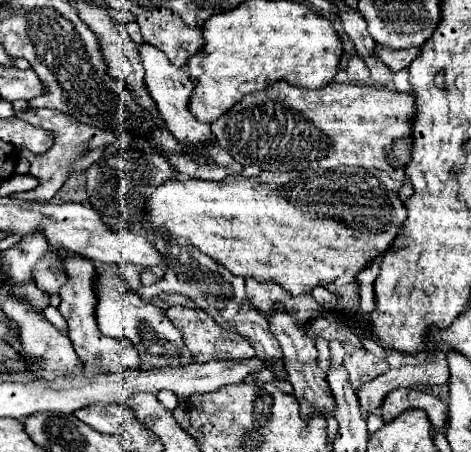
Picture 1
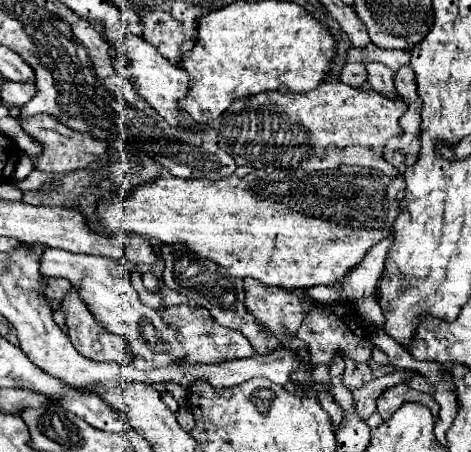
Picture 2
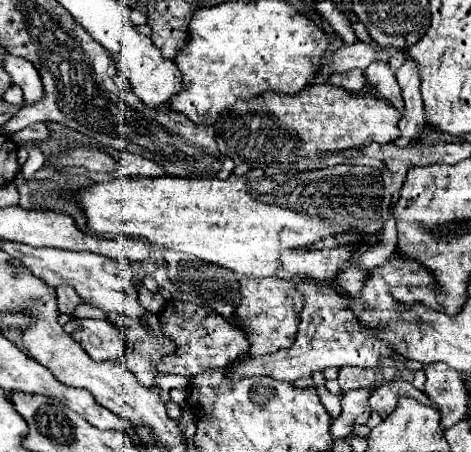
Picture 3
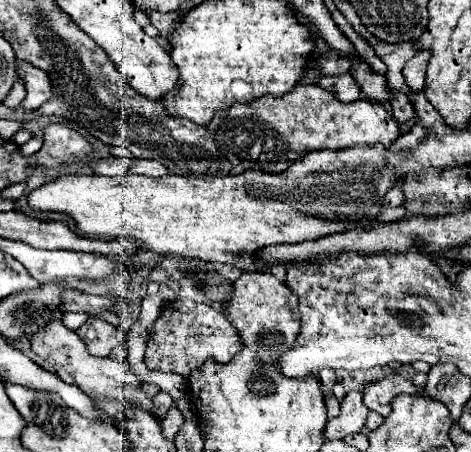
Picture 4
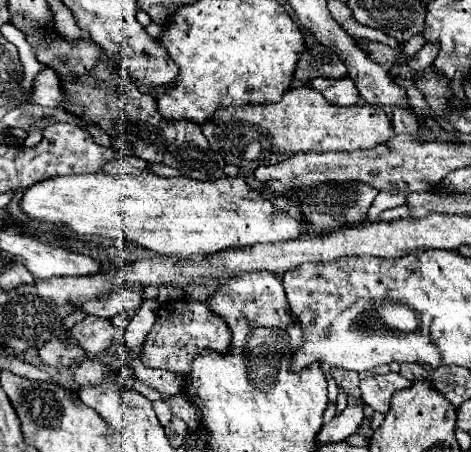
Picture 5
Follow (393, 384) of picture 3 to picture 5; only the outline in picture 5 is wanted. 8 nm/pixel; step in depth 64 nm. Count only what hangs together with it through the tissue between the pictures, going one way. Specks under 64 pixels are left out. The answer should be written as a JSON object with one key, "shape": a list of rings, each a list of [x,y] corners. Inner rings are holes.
{"shape":[[[396,372],[368,376],[360,382],[360,398],[368,404],[374,412],[386,414],[390,408],[390,398],[396,390],[408,388],[412,382]]]}

